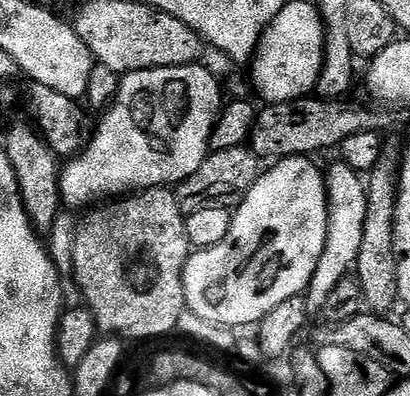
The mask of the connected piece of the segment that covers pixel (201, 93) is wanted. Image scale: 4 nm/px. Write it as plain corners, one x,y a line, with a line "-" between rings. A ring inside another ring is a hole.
202,63
154,68
126,73
120,79
116,94
103,121
98,121
87,147
78,156
68,159
59,174
59,195
71,208
98,205
108,198
122,198
144,192
146,188
165,188
189,178
209,155
211,131
221,111
221,84

